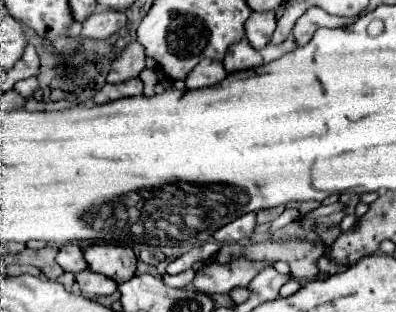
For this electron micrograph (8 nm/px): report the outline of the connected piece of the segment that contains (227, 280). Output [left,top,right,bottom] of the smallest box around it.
[192,257,272,295]

